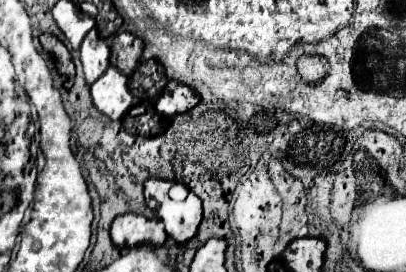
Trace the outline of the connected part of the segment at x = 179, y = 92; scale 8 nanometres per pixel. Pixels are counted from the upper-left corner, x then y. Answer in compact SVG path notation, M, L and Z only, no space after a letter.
M169 81L155 107L161 115L179 115L189 111L197 103L199 103L199 95L193 89L189 89L179 81Z

